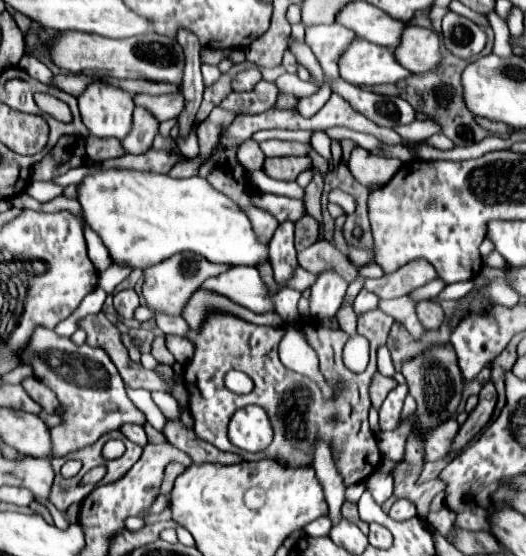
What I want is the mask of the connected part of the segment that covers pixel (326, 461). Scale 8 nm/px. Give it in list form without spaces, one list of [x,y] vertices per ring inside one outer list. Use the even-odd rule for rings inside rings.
[[[319,442],[317,448],[315,448],[313,470],[317,474],[319,484],[323,486],[325,500],[327,500],[327,506],[329,506],[329,516],[331,516],[331,522],[335,526],[335,524],[339,524],[339,518],[341,518],[341,506],[345,502],[345,486],[343,486],[341,476],[335,470],[329,446],[323,444],[323,442]]]

